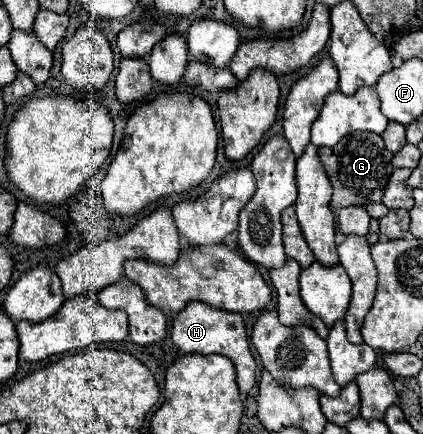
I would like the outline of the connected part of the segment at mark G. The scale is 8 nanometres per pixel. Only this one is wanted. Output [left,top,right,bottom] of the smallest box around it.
[319,131,393,209]

